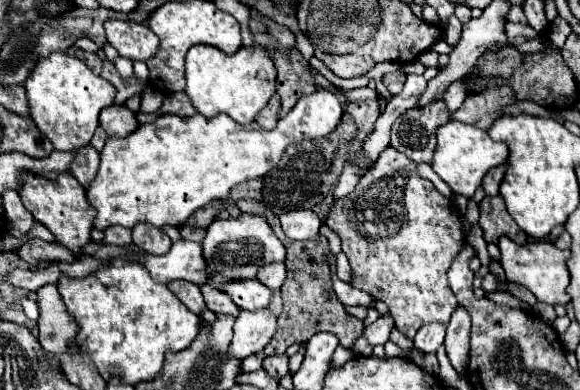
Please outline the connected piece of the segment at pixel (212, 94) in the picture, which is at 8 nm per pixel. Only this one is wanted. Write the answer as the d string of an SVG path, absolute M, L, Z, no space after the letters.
M200 44L200 46L192 46L186 54L186 90L184 92L188 94L196 112L206 118L212 118L218 114L228 114L238 124L250 124L250 122L254 122L256 114L268 104L270 96L276 90L274 84L276 84L276 66L264 46L258 46L258 44L254 44L250 48L242 46L236 54L228 56L228 54L220 52L218 48Z

